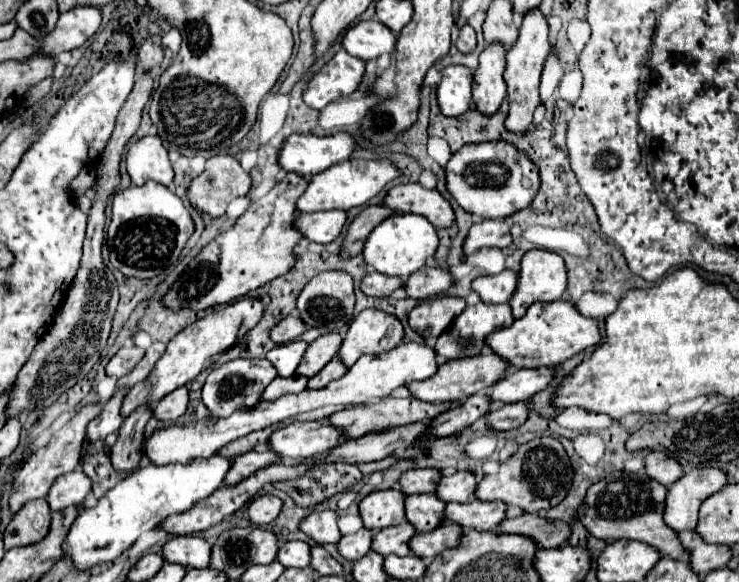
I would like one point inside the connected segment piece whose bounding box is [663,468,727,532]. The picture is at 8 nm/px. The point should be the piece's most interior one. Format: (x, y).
(685, 496)

